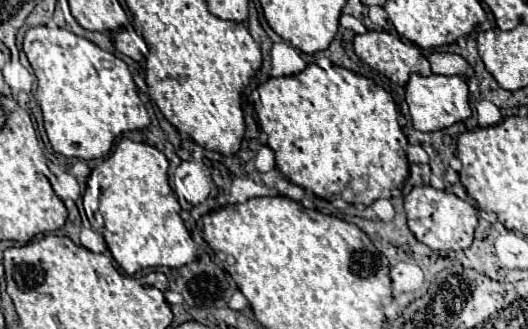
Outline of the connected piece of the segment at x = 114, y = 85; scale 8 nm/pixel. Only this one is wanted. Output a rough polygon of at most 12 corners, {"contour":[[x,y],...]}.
{"contour":[[64,28],[22,48],[54,152],[150,124],[126,62]]}

